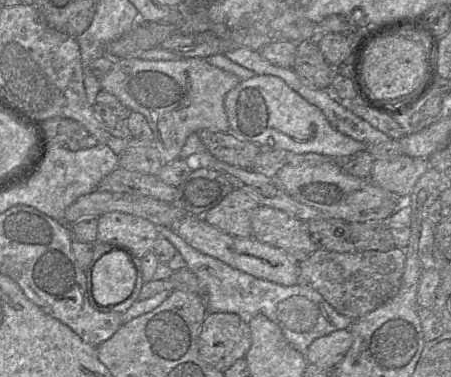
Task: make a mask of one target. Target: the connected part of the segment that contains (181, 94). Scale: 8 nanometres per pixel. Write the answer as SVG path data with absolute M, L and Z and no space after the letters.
M137 57L115 59L111 70L99 81L102 90L116 96L125 107L146 118L163 164L179 158L191 134L204 129L230 132L224 99L241 82L236 75L199 57L184 57L175 61L150 61Z

